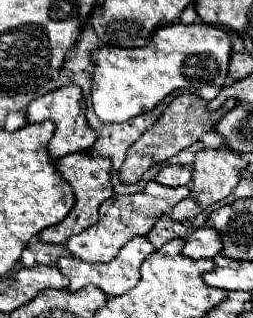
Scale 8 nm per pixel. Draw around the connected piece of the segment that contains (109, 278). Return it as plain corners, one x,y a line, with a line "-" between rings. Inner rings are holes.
135,236
131,238
121,250
119,250
119,256
113,258
111,262
95,262
95,264
87,264
87,262
79,262
77,258
61,258
57,262
57,268
61,270
63,276
69,278
69,292
75,292
83,286
97,286
101,288
107,296
121,296
125,294
127,290
131,290
137,280
139,280
139,266
143,262
145,256
149,256
153,252
153,244
145,238
145,236

